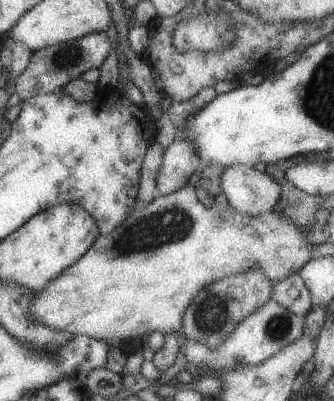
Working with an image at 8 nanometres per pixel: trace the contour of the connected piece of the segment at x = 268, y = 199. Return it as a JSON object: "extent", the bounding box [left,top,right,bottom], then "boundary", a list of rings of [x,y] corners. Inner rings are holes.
{"extent":[221,164,281,217],"boundary":[[[242,164],[223,167],[221,189],[230,207],[249,217],[273,211],[281,198],[281,185],[273,177]]]}

